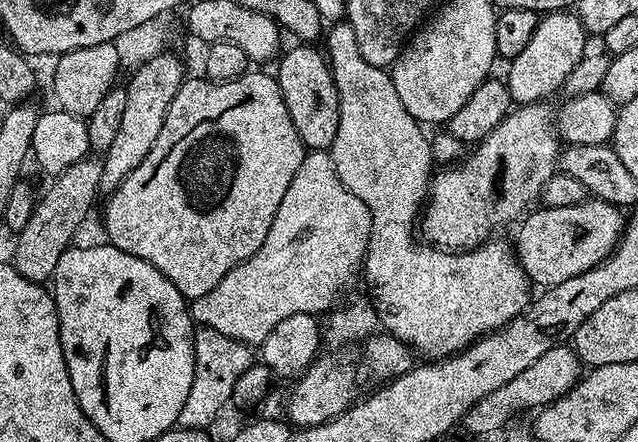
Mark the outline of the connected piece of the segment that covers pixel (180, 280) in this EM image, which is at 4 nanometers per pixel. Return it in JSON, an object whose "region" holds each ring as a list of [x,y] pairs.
{"region":[[[249,69],[242,77],[234,81],[213,83],[207,77],[200,79],[185,78],[184,84],[170,101],[170,109],[166,109],[166,121],[162,121],[162,133],[158,133],[158,141],[154,141],[154,149],[146,153],[142,165],[118,185],[118,189],[107,196],[108,204],[104,207],[104,231],[107,242],[139,259],[145,259],[154,269],[158,269],[182,292],[184,298],[191,301],[210,293],[226,273],[230,273],[239,263],[244,263],[262,249],[262,241],[266,241],[266,233],[270,233],[270,224],[274,222],[274,213],[278,213],[278,205],[282,205],[282,197],[286,197],[286,189],[290,189],[290,181],[298,173],[298,165],[302,165],[306,148],[294,129],[294,121],[290,121],[290,113],[286,109],[286,101],[280,92],[275,74],[264,72],[264,69]]]}

